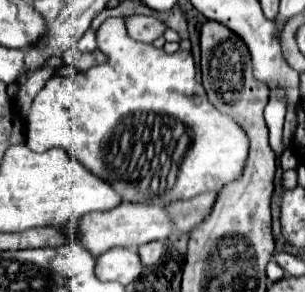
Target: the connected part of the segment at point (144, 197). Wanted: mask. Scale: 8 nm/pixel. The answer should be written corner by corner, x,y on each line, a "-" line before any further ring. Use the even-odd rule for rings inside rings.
113,17
107,19
99,29
97,29
97,45
99,49
105,53
105,63
99,63
95,67
91,67
89,71
77,73
75,77
59,77
53,75
45,87
37,93
31,109
29,109
29,117
27,117
27,145
29,149
43,153
47,149
53,147
61,147
65,149
73,159
77,159
83,167
87,167
89,171
93,171
93,175
97,175
99,179
105,179
105,183
109,183
119,195
121,201
125,203
173,203
179,199
191,199
193,195
205,193
205,191
219,191
225,183
237,179
243,171
243,163
247,159
249,153
249,139
245,135
245,131
229,117
229,115
221,115
207,99
207,93
203,89
203,85
195,79
195,59
189,51
179,51
179,53
165,53
163,49
155,49
149,43
141,43
141,41
133,41
127,35
127,27
125,27
125,17

